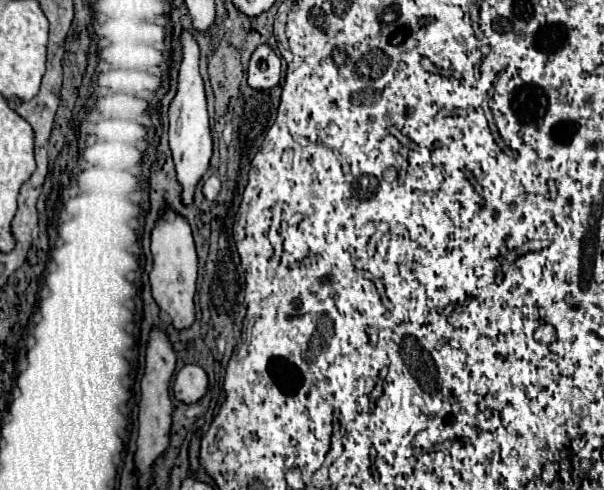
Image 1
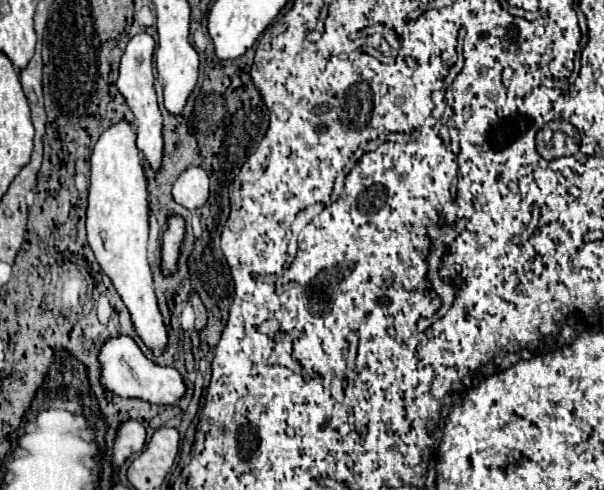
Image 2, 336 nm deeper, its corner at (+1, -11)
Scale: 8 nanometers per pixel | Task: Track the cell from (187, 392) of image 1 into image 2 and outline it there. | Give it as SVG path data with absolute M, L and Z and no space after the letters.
M127 335L115 337L109 343L105 343L101 349L101 355L99 355L103 387L107 387L109 391L113 391L121 397L139 397L153 405L173 405L173 403L181 401L187 393L181 373L173 367L159 367L153 363L149 363L147 367L141 367L141 357L145 357L145 355L137 347L137 343Z

